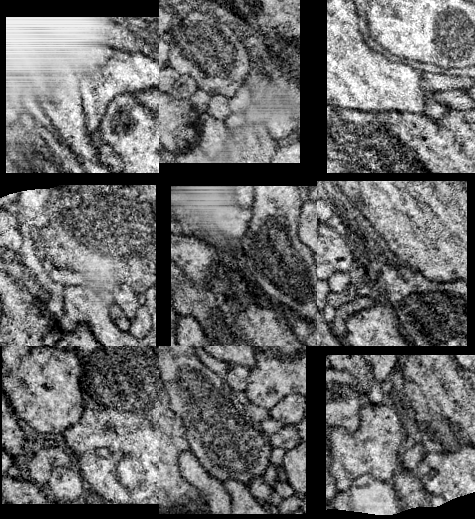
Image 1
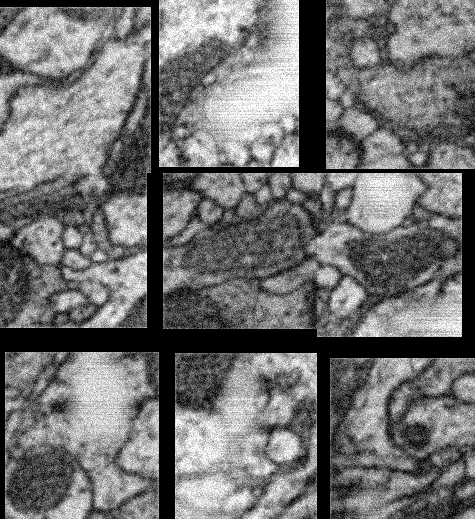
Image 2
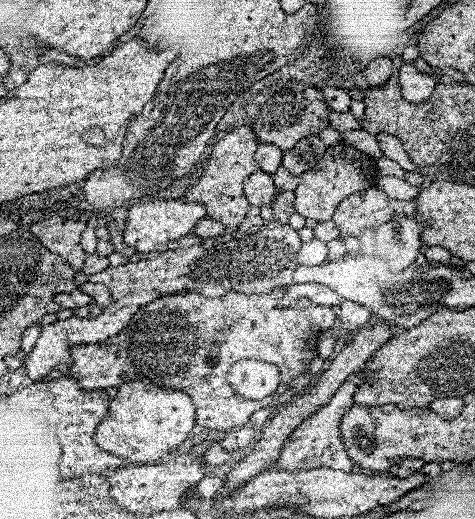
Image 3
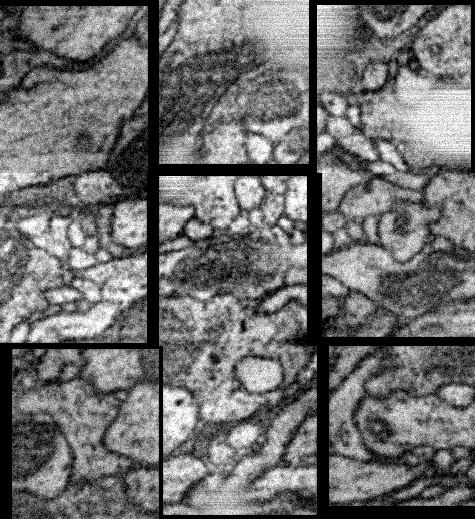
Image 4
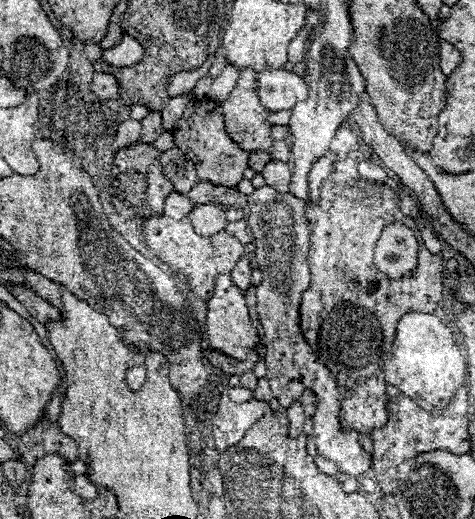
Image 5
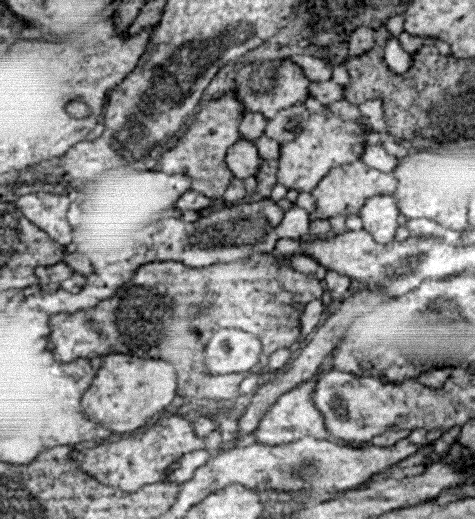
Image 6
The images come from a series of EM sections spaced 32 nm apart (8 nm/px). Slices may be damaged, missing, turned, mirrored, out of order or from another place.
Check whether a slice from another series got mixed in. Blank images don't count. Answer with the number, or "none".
none

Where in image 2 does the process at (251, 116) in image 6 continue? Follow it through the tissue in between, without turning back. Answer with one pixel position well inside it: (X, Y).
(239, 154)

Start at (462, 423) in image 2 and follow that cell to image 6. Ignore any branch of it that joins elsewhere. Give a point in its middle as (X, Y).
(357, 410)

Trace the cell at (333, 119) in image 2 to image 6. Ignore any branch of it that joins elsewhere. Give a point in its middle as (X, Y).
(327, 92)

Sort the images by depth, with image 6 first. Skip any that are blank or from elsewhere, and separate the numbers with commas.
6, 5, 3, 4, 1, 2

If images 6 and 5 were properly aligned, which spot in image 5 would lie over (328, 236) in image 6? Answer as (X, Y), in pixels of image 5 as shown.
(294, 144)

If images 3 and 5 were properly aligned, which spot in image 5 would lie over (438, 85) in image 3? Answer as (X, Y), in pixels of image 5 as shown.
(128, 29)

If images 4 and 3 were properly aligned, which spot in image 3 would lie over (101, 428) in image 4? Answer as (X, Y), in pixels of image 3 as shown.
(90, 426)

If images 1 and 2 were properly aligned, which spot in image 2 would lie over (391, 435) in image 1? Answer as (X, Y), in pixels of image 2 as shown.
(459, 157)

